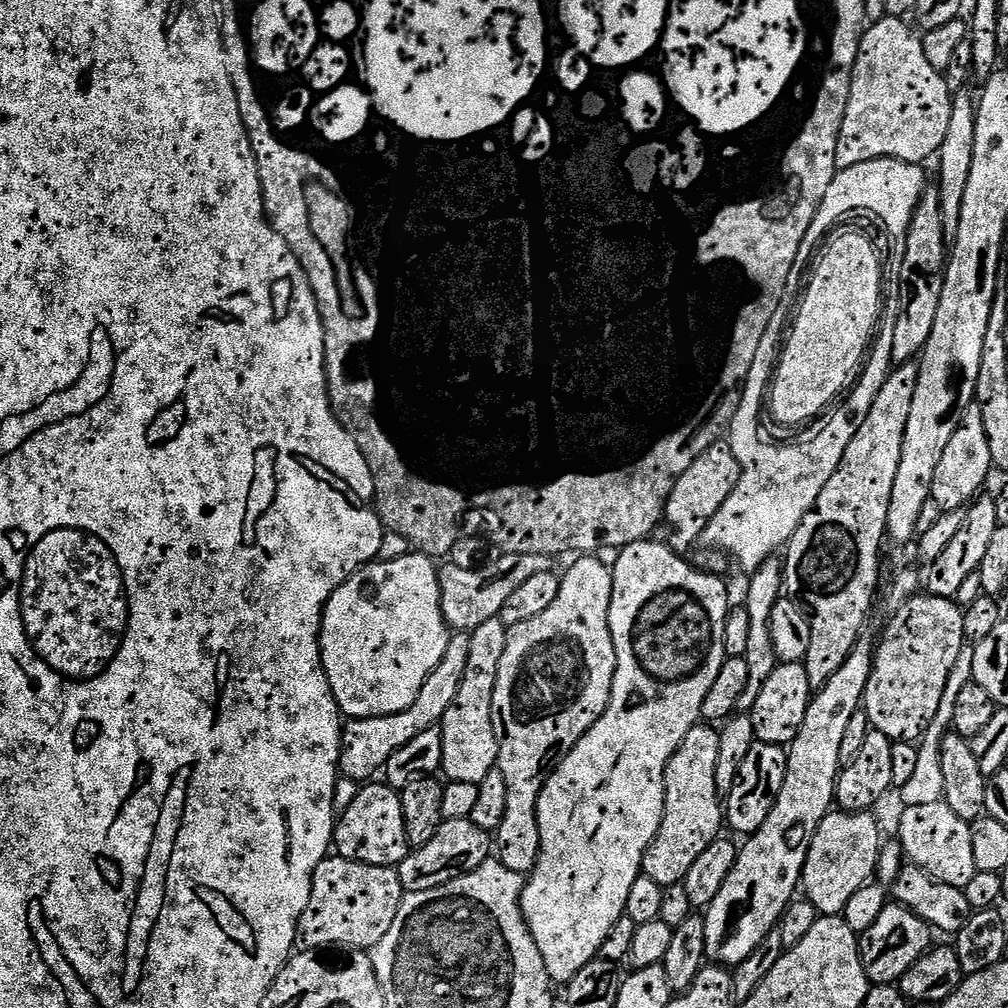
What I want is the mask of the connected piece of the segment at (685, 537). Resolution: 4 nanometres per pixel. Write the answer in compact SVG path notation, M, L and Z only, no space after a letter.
M727 442L711 444L705 452L674 482L664 507L664 520L672 527L670 544L675 551L688 554L704 535L704 527L718 514L722 502L730 498L734 486L738 486L740 463L734 458L734 451Z

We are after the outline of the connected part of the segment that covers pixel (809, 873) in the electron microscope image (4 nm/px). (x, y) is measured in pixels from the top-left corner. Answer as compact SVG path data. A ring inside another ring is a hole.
M832 810L818 826L806 854L802 892L820 916L839 916L860 887L875 877L882 835L871 811Z

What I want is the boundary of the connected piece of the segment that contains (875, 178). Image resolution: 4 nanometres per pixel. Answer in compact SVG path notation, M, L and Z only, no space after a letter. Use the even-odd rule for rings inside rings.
M880 159L862 162L849 169L837 171L830 182L831 192L858 192L852 196L854 204L874 206L882 216L886 216L885 226L890 226L893 237L907 237L908 228L912 225L912 215L920 204L920 198L926 191L924 185L924 168L919 164L907 164L894 159Z

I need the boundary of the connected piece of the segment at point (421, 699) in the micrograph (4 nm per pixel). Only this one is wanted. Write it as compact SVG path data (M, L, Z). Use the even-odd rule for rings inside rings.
M453 631L448 638L446 654L442 654L442 662L429 674L418 698L406 710L389 716L375 716L361 720L349 719L343 725L340 737L340 770L345 777L357 782L368 782L376 771L387 769L388 760L406 742L418 738L422 730L437 727L443 721L446 710L454 702L458 694L458 686L462 684L462 674L466 672L466 661L470 658L470 635L467 632Z

